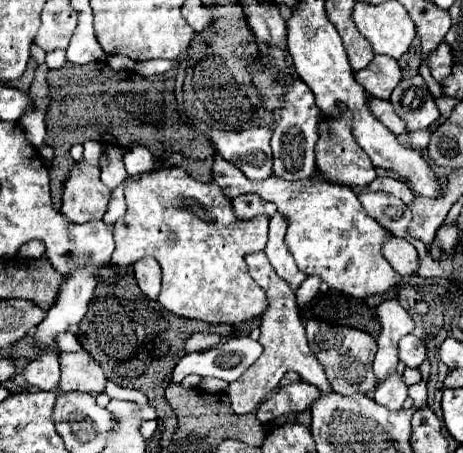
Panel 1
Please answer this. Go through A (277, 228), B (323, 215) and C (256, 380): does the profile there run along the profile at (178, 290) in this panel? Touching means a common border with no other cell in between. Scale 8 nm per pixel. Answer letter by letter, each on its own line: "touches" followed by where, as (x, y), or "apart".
A: touches (267, 235)
B: touches (222, 190)
C: touches (254, 281)

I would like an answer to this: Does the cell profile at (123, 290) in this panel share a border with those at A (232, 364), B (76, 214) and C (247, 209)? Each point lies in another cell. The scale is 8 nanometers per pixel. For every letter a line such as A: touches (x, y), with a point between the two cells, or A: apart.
A: touches (174, 367)
B: apart
C: apart

